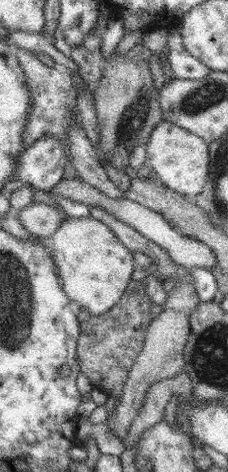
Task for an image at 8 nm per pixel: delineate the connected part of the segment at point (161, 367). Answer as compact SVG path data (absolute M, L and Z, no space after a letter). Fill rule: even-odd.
M189 273L184 280L181 280L181 276L179 276L176 283L174 290L167 295L166 304L162 305L162 312L152 319L147 327L142 350L138 358L135 359L132 368L128 371L128 378L126 378L120 401L110 404L111 408L106 423L109 425L111 432L121 440L126 438L132 421L139 415L149 387L164 379L176 378L178 374L184 371L183 352L191 328L189 315L201 301L198 299L195 283L193 283Z

